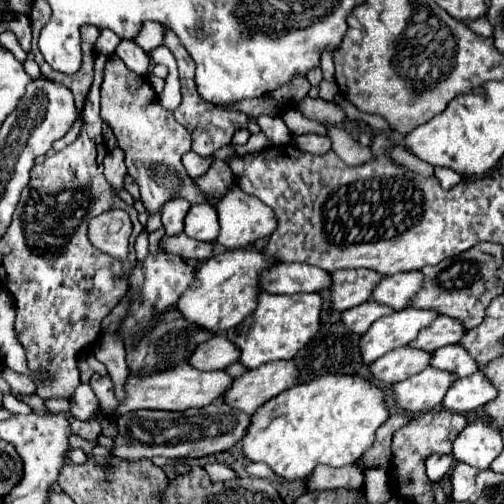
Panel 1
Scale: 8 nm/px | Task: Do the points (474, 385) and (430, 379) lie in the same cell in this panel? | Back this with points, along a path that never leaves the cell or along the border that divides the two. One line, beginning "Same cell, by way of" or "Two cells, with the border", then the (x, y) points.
Two cells, with the border (440, 408), (441, 402), (443, 401), (443, 398), (446, 396), (447, 390), (450, 390), (450, 387), (454, 385), (454, 381), (458, 380), (458, 378)

